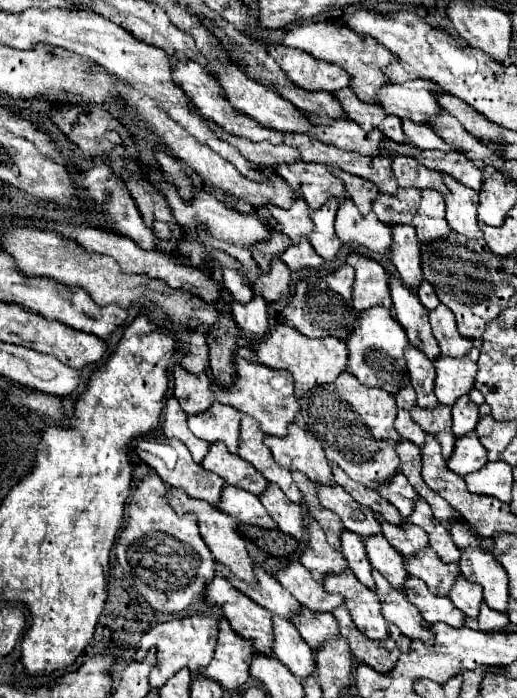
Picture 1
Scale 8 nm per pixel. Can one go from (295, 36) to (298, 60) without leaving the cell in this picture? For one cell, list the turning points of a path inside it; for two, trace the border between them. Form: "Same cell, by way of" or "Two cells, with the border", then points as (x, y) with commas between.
Two cells, with the border (281, 43), (286, 47), (301, 49), (312, 55), (314, 59), (329, 61), (343, 67), (348, 72), (348, 75), (351, 75), (351, 88)

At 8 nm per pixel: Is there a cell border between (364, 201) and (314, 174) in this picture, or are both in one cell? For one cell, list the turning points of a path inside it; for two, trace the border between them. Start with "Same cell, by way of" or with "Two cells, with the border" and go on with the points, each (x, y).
Two cells, with the border (329, 168), (329, 170), (336, 177), (339, 177), (344, 182), (344, 187), (346, 187), (347, 196), (349, 196), (349, 198)

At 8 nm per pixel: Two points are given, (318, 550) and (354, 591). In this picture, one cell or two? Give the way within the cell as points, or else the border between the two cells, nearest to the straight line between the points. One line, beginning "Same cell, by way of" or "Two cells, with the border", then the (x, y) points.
Two cells, with the border (323, 584), (324, 579), (327, 579), (330, 575), (341, 575), (344, 574), (347, 570), (349, 570)

